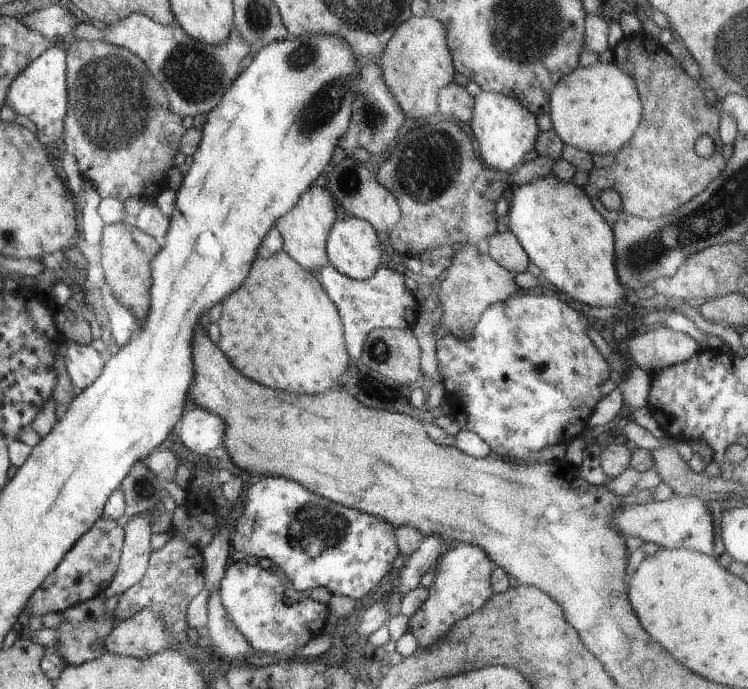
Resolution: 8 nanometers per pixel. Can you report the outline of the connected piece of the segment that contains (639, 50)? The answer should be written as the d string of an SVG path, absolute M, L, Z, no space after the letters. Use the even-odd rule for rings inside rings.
M642 34L624 37L616 46L614 54L614 64L622 72L632 76L640 102L644 106L644 114L628 146L615 153L615 162L606 169L593 168L588 183L583 187L596 212L602 214L610 226L620 218L620 212L602 208L596 192L614 188L622 198L622 212L654 220L674 212L696 197L696 194L703 192L725 168L723 144L719 136L721 112L716 106L707 104L704 100L706 94L686 74L682 65L669 54L665 46ZM710 124L716 150L712 157L702 159L696 154L694 144L700 134L710 135Z

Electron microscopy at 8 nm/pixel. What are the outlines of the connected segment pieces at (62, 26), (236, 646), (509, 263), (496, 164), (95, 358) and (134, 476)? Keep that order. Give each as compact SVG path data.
M53 3L44 9L27 14L18 19L18 22L28 26L28 30L40 32L54 44L57 38L73 32L82 19L81 15L70 14L68 8Z
M219 590L210 592L207 602L207 627L211 649L219 659L230 660L234 663L243 663L252 656L255 651L248 644L246 638L236 630L232 620L228 618L228 612L222 606Z
M511 231L495 233L488 238L489 256L514 276L527 270L530 260Z
M483 91L474 98L472 119L468 124L478 141L479 158L488 168L496 168L498 172L510 172L523 163L524 155L534 150L540 134L537 117L514 98L498 92Z
M62 339L66 345L64 364L74 391L84 391L91 386L104 367L104 358L91 345L80 345Z
M138 460L120 486L124 492L125 519L143 514L154 516L167 495L160 485L145 462Z

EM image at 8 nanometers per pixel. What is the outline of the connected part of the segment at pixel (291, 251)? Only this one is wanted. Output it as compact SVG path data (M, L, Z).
M315 183L302 194L296 206L284 214L275 225L283 239L283 251L305 270L318 273L329 265L326 242L332 226L336 223L336 203L328 187L321 188Z

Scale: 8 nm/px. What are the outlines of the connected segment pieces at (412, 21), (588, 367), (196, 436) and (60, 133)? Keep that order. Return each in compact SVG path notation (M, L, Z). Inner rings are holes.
M424 16L422 18L408 18L404 24L400 24L394 36L388 40L384 52L377 60L383 73L386 86L390 93L396 98L396 103L400 106L405 117L426 119L435 118L438 115L438 94L440 90L454 81L456 74L450 50L446 45L446 28L440 20L436 20L434 16Z
M517 291L508 300L492 304L480 316L480 320L476 322L476 326L474 326L474 330L472 330L472 334L468 338L458 340L448 332L439 333L436 341L436 360L438 360L438 368L440 368L440 374L442 374L442 381L446 389L445 403L450 408L450 416L456 420L461 430L468 430L478 434L488 444L494 456L506 456L510 460L534 460L538 456L538 452L541 452L544 448L579 437L581 433L589 428L588 423L593 411L597 403L602 399L600 384L609 379L610 373L607 360L600 354L588 335L591 325L592 321L588 317L574 311L568 304L558 298L540 296L540 294L522 294Z
M189 405L180 422L177 434L182 444L195 454L212 455L219 445L223 445L226 422L218 414Z
M52 46L16 76L6 94L6 104L17 115L26 116L31 120L38 127L38 141L49 150L58 148L57 155L67 152L64 144L64 120L68 114L67 78L65 51Z

